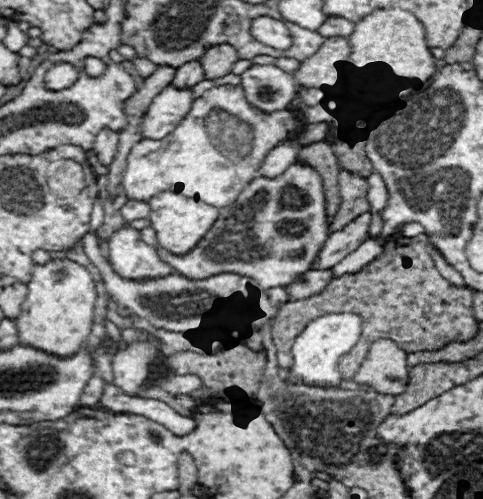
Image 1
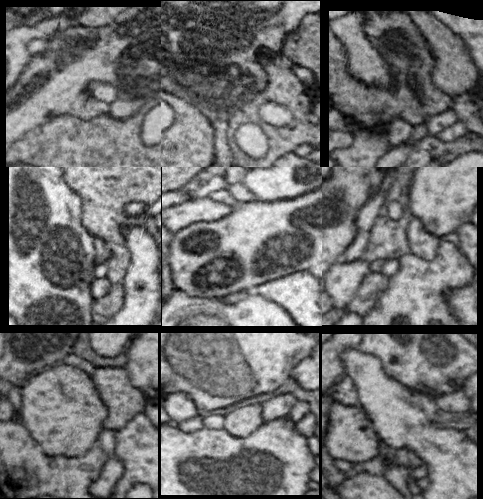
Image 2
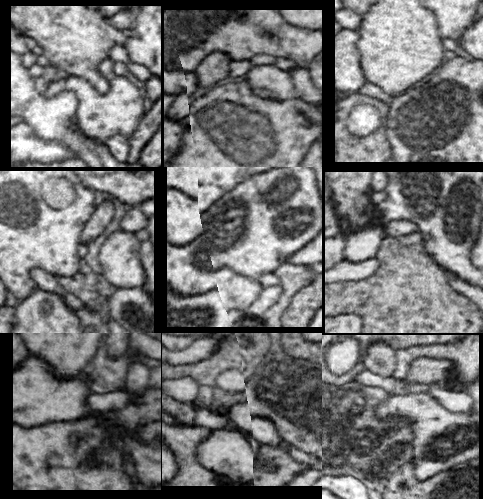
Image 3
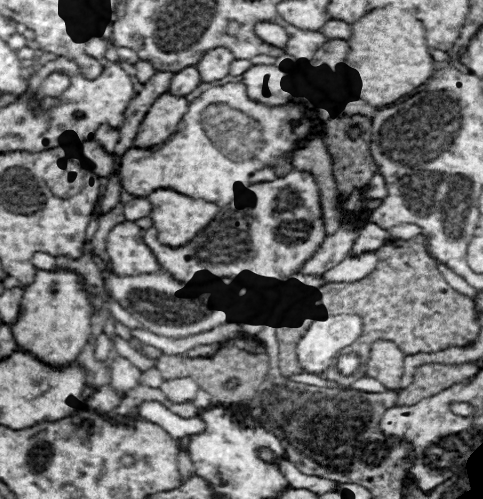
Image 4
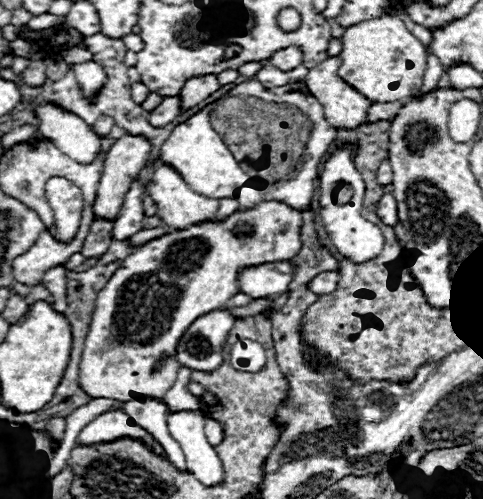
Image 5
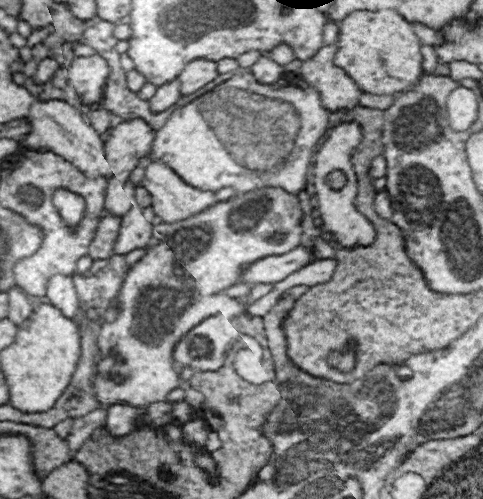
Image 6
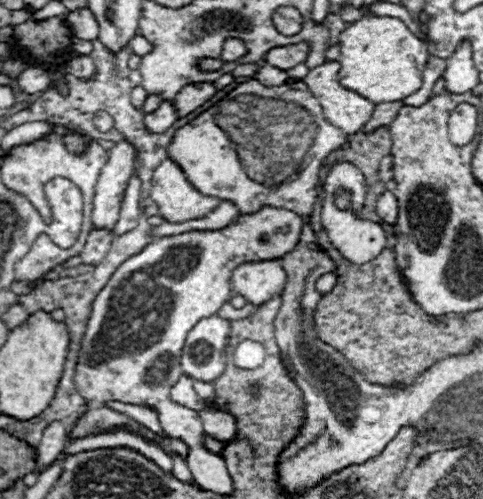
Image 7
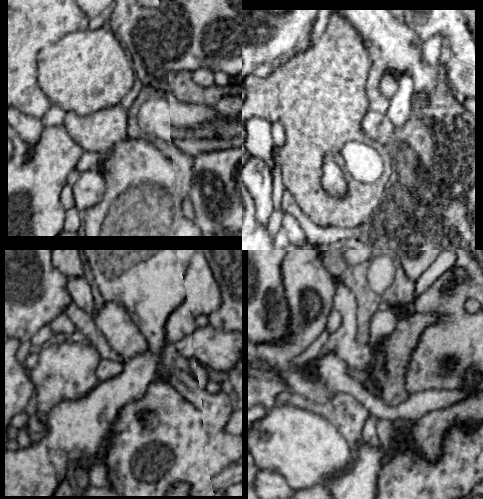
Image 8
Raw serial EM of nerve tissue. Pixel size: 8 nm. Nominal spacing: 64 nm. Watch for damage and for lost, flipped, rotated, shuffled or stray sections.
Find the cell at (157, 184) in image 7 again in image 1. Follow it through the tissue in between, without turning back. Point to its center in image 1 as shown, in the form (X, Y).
(180, 222)

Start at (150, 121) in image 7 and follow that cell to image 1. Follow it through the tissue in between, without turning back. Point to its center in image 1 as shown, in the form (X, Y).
(191, 74)

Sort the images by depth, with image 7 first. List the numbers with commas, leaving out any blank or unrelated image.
7, 5, 6, 2, 8, 3, 4, 1

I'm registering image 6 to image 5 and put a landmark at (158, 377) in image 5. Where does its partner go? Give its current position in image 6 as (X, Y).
(163, 385)

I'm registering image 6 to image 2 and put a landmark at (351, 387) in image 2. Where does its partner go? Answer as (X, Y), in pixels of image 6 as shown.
(98, 127)

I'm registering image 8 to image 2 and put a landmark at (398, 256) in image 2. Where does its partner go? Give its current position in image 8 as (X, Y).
(231, 398)

